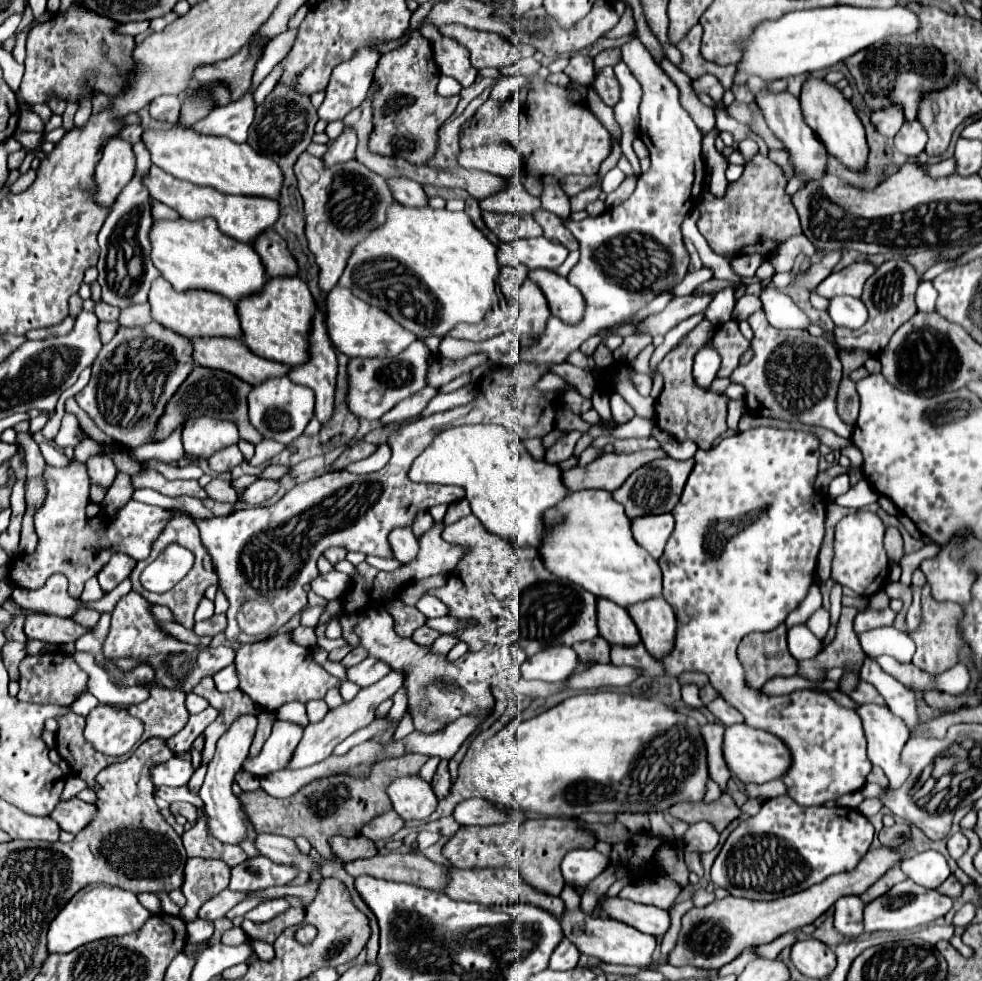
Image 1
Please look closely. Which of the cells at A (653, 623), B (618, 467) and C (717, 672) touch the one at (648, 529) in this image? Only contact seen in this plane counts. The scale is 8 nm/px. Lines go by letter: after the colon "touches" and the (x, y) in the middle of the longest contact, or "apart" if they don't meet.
A: apart
B: apart
C: touches (670, 536)

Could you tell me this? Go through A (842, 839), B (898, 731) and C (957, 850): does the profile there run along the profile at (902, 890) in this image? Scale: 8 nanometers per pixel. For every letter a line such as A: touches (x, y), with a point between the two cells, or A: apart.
A: apart
B: apart
C: apart

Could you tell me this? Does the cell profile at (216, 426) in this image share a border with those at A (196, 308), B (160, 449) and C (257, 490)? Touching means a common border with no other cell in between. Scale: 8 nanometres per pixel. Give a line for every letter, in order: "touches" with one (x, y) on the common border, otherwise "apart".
A: apart
B: touches (181, 442)
C: apart

